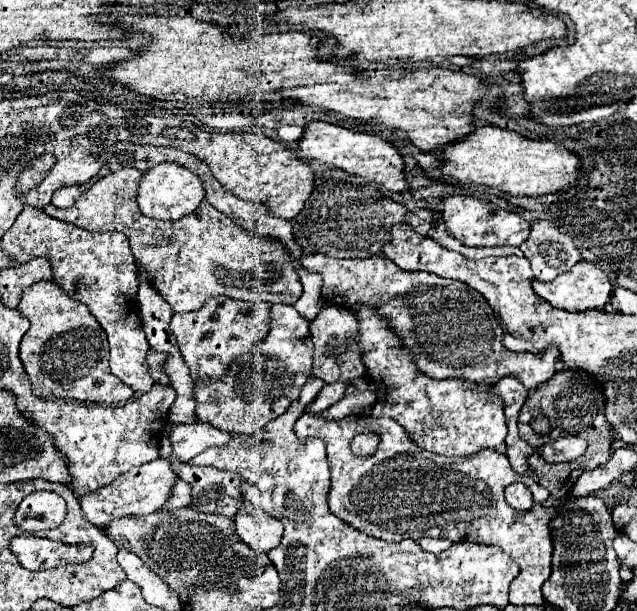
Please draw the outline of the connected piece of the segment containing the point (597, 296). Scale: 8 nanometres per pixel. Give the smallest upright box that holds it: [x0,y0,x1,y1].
[534,262,612,312]

